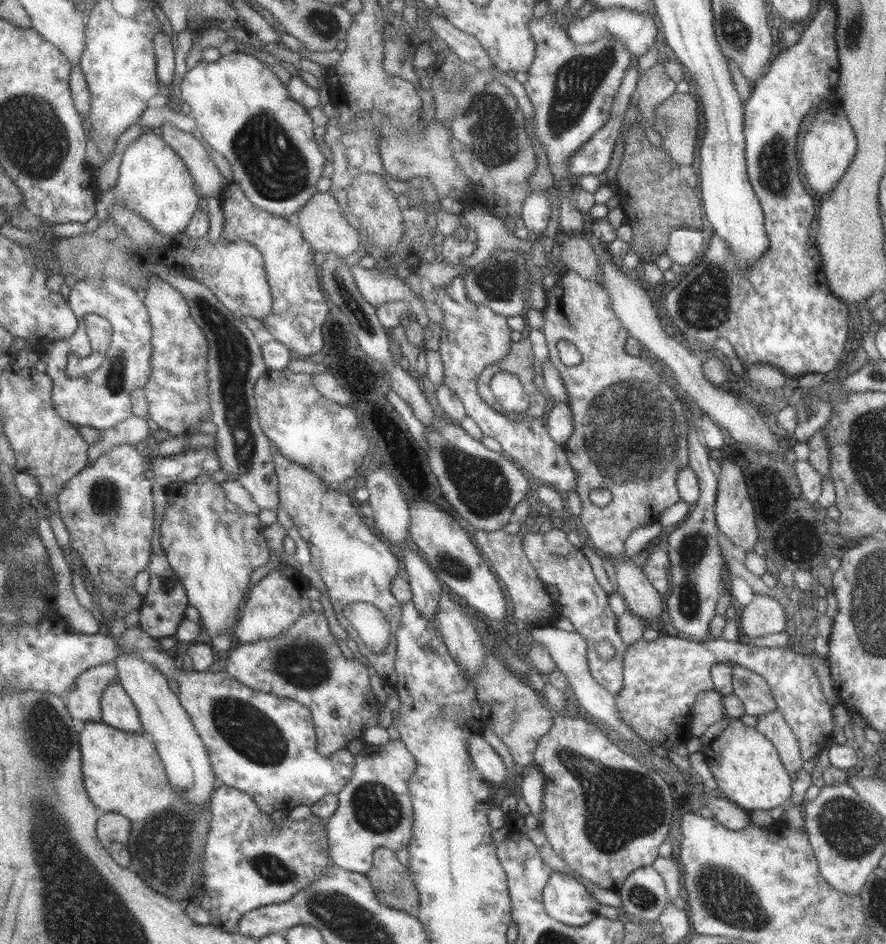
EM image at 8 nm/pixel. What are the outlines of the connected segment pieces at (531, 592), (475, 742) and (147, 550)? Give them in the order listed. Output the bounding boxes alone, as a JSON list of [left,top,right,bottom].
[[474,529,562,625],[469,734,509,785],[56,444,155,595]]

